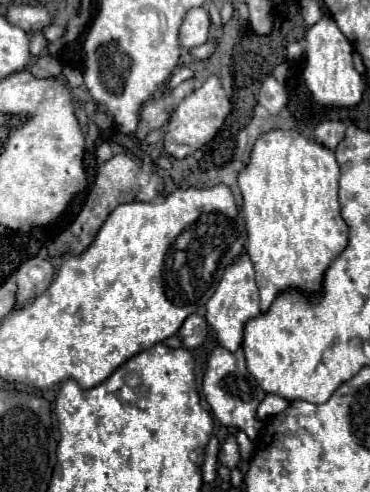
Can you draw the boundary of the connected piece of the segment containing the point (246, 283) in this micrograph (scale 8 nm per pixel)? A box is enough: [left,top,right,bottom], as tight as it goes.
[205,253,259,351]

